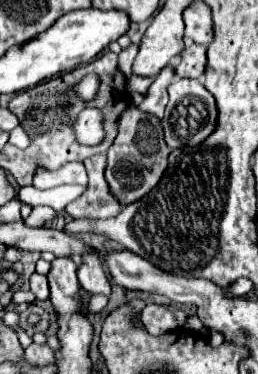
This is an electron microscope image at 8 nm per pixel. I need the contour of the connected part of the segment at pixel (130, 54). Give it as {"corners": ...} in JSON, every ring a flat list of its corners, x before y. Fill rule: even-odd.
{"corners":[[130,45,130,47,124,49,124,51,120,53,120,57,118,57,120,71,122,71,126,77,132,75,132,63,134,63,134,59,136,59,136,53,138,53,138,47,136,47,136,45]]}

